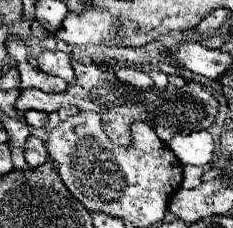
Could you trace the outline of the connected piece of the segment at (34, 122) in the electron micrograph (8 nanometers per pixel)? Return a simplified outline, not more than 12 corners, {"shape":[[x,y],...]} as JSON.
{"shape":[[28,110],[26,122],[36,128],[44,126],[48,120],[46,112]]}

